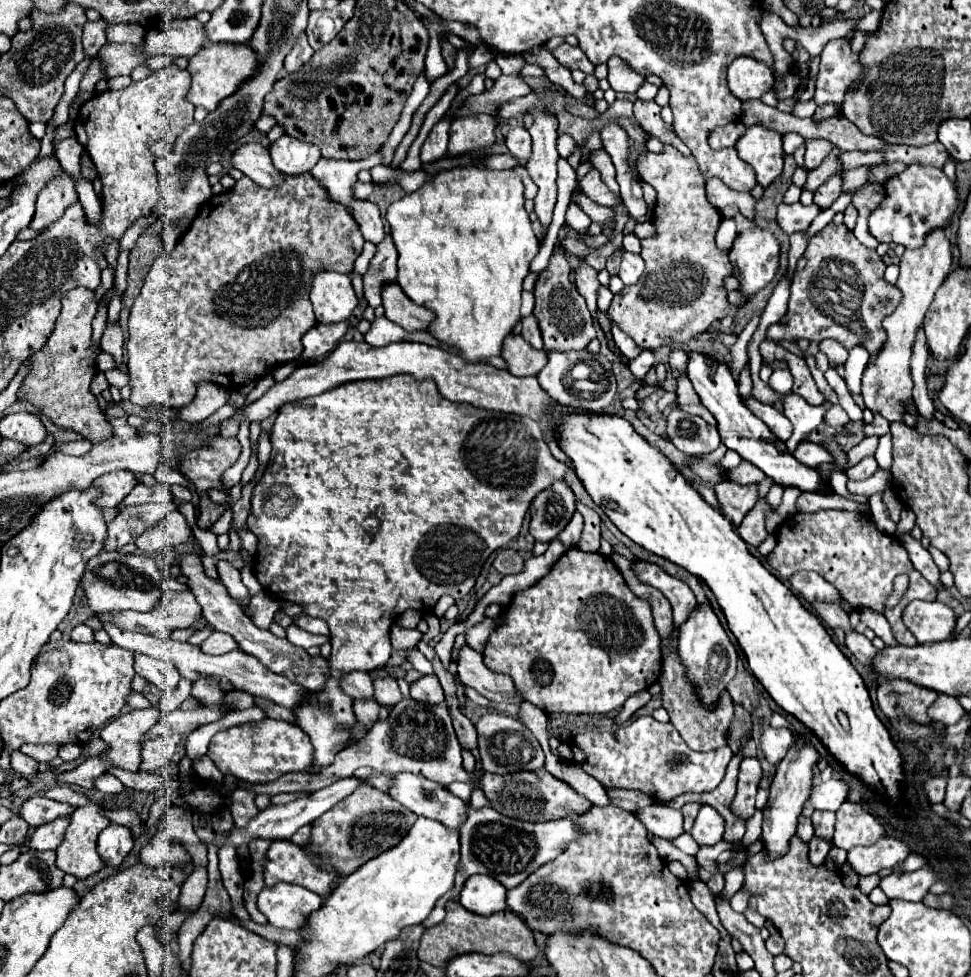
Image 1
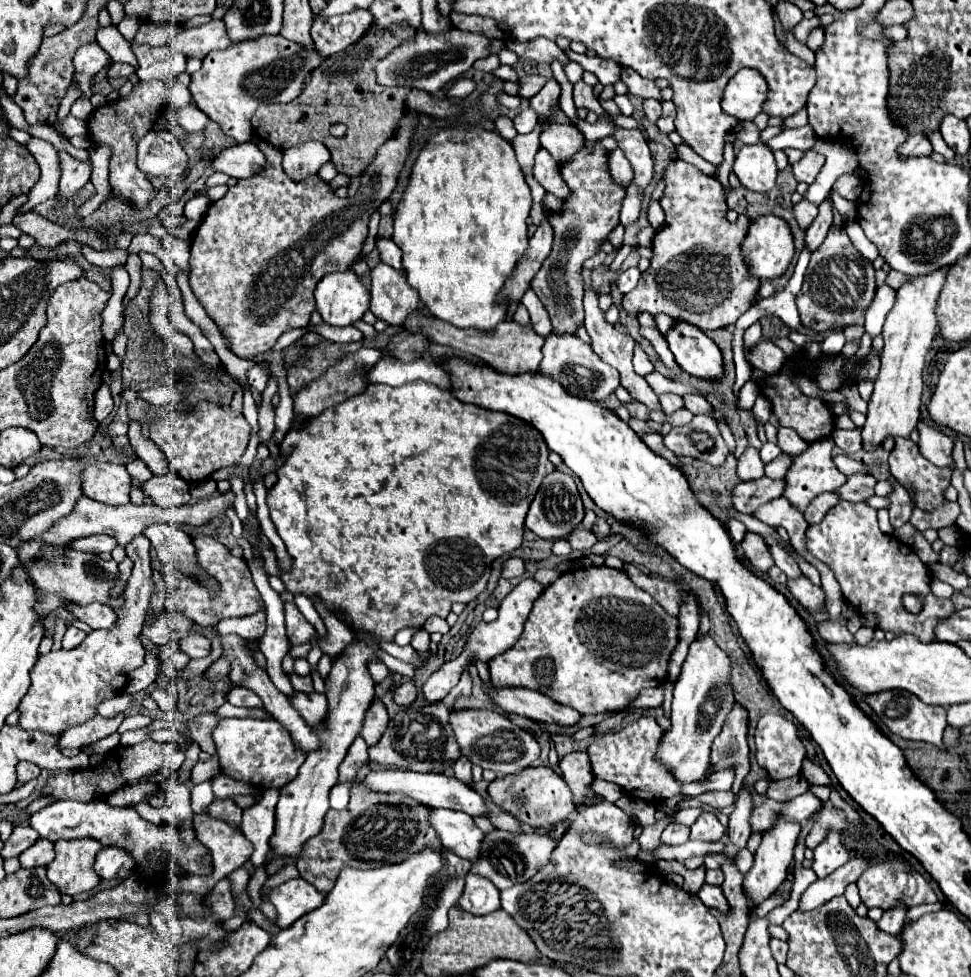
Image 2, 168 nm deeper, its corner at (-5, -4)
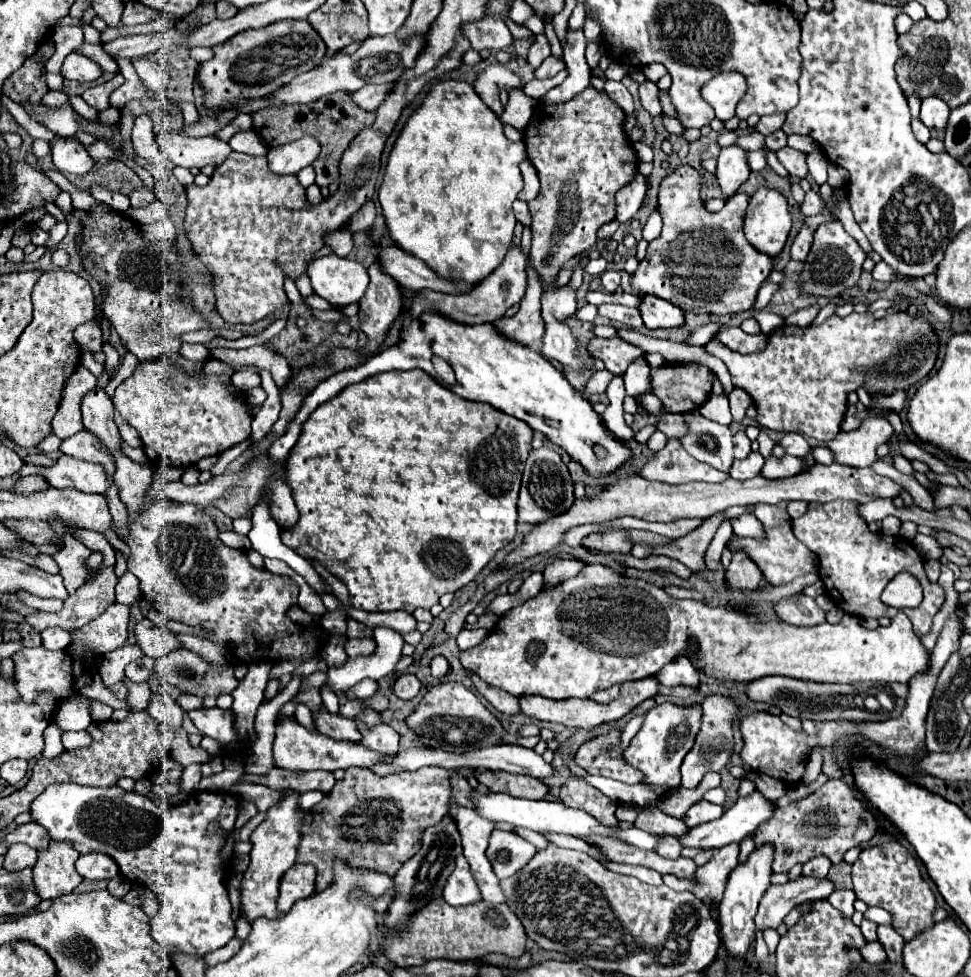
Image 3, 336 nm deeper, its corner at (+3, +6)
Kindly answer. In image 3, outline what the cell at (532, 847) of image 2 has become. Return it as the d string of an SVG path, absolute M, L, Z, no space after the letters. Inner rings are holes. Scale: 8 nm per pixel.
M494 829L490 835L488 859L494 867L498 879L512 877L520 871L532 857L536 855L536 847L522 839L518 833Z

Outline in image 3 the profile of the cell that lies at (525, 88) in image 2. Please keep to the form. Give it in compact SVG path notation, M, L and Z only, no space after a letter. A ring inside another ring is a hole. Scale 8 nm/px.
M540 33L540 35L534 37L534 43L532 43L530 49L528 49L528 63L536 69L536 67L540 67L540 63L542 63L548 55L550 55L550 43L548 43L546 35Z

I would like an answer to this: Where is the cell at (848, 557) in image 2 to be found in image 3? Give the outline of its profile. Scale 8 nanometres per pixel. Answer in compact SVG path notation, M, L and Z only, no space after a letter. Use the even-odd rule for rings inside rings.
M832 501L824 505L810 503L808 511L800 519L792 521L792 529L796 539L802 541L812 553L818 555L820 579L836 607L856 617L876 617L876 619L890 617L892 619L896 613L900 613L900 609L884 605L880 601L880 595L884 587L894 579L894 575L908 571L922 583L924 601L916 609L902 609L902 613L908 615L908 619L914 625L914 633L918 637L930 631L934 615L944 605L944 589L936 583L930 585L924 571L924 561L916 553L912 543L902 539L902 549L898 549L896 545L888 545L886 541L880 541L880 535L872 533L866 521L860 515L856 515L856 503L844 503L844 501Z

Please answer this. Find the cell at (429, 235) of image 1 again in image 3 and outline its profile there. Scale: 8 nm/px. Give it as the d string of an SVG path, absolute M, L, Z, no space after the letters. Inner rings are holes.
M446 79L436 83L422 105L408 117L394 149L390 151L378 201L382 205L392 241L424 259L440 275L452 275L468 283L486 279L504 259L516 225L512 203L522 191L520 163L526 159L524 143L512 143L502 131L498 115L464 81Z

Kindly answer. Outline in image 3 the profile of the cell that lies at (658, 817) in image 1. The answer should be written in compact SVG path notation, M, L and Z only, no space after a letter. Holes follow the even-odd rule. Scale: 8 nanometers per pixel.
M644 807L638 815L638 819L634 821L634 825L652 835L664 835L664 833L684 835L684 831L688 831L688 825L684 821L664 815L658 807Z

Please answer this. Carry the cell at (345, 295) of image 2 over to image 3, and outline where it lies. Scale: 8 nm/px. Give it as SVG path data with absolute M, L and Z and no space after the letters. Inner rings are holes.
M326 255L312 261L308 265L308 277L314 293L338 307L356 303L370 283L368 271L360 263L338 255Z

